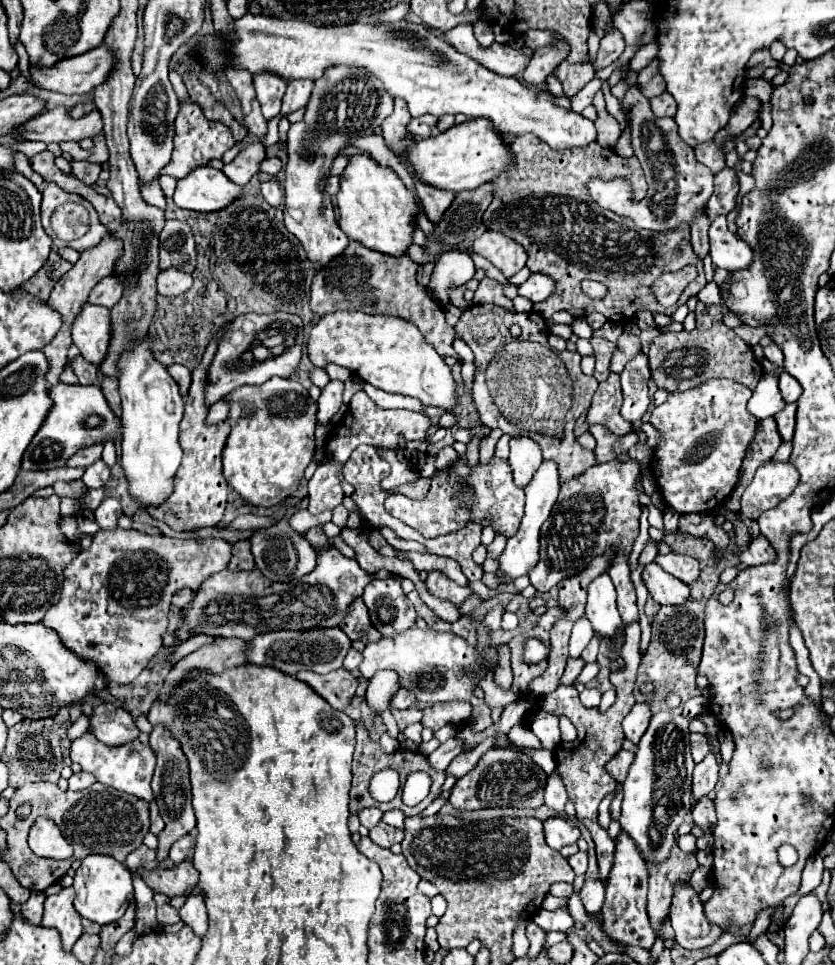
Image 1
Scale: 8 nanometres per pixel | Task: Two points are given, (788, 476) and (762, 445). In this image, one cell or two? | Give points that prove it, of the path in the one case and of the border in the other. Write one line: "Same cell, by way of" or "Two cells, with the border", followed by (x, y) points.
Two cells, with the border (739, 513), (741, 509), (741, 496), (744, 494), (746, 487), (752, 482), (756, 471), (762, 468), (762, 465), (766, 465), (766, 463), (772, 460)

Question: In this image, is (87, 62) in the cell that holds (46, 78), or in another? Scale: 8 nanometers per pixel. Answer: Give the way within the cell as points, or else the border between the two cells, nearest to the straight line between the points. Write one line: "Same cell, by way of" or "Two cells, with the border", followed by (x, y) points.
Same cell, by way of (66, 71)

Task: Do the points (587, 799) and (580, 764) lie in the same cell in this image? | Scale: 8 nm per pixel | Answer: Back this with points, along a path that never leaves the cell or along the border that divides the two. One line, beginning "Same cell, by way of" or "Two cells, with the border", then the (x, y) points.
Same cell, by way of (585, 795)

